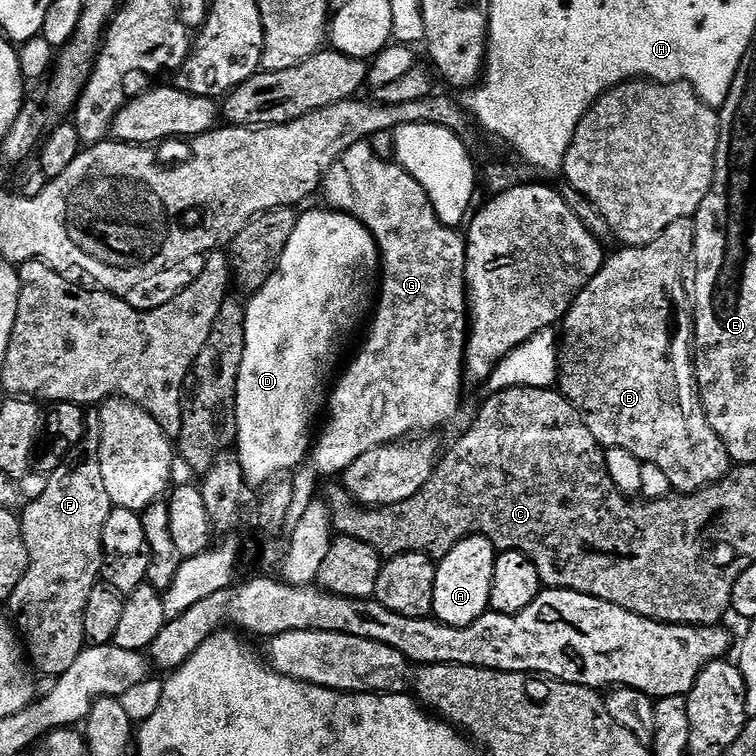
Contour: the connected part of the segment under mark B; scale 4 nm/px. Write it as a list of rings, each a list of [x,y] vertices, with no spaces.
[[[689,218],[670,222],[668,229],[646,246],[624,246],[621,252],[611,253],[563,316],[564,337],[558,340],[558,391],[580,409],[590,434],[605,449],[621,448],[645,464],[659,466],[680,494],[717,484],[730,471],[722,438],[714,434],[700,407],[693,381],[679,376],[680,368],[672,357],[676,348],[672,341],[672,303],[676,300],[676,284],[684,280],[684,263],[689,263],[695,246],[696,221]]]

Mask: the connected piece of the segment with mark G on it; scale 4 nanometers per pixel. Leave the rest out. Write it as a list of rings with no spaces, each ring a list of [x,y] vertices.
[[[361,142],[350,146],[348,150],[343,152],[334,162],[334,166],[328,175],[324,177],[322,185],[322,196],[324,196],[329,205],[333,209],[348,213],[349,216],[355,216],[367,226],[372,232],[372,237],[376,240],[376,247],[380,250],[380,262],[382,265],[382,279],[378,284],[378,299],[374,304],[374,315],[371,317],[372,329],[368,332],[368,337],[364,340],[364,345],[360,348],[360,353],[353,358],[348,364],[348,369],[344,373],[339,373],[338,379],[335,381],[334,387],[331,389],[330,395],[326,400],[326,413],[328,412],[328,421],[324,424],[324,429],[319,429],[318,439],[313,443],[310,449],[310,464],[317,469],[321,477],[336,476],[343,474],[350,465],[358,458],[362,458],[362,454],[366,454],[366,450],[374,450],[381,448],[383,444],[394,444],[403,441],[405,438],[411,437],[413,434],[428,434],[431,428],[440,428],[443,424],[448,424],[460,412],[460,387],[466,381],[466,361],[464,358],[464,350],[468,346],[468,330],[470,327],[470,316],[466,311],[468,306],[468,286],[464,283],[464,275],[466,274],[466,262],[468,261],[468,245],[465,237],[461,235],[455,228],[448,228],[438,218],[438,214],[430,198],[426,194],[426,190],[422,190],[422,186],[414,179],[405,168],[401,168],[399,164],[391,159],[383,160],[374,149],[371,143]]]

